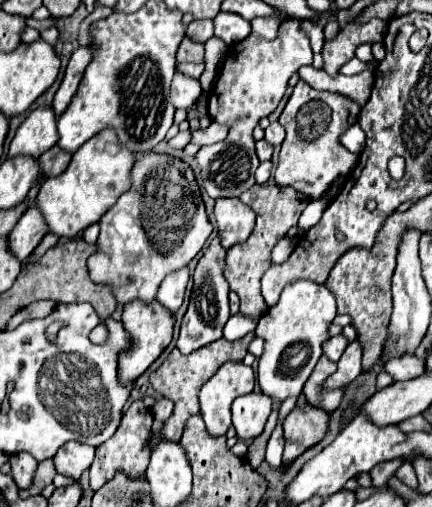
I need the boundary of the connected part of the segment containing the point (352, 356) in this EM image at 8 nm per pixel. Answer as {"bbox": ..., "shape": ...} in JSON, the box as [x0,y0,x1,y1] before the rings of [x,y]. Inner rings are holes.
{"bbox":[328,341,362,389],"shape":[[[356,341],[350,343],[348,349],[344,351],[342,359],[338,361],[338,371],[328,379],[328,385],[332,385],[332,389],[336,385],[348,385],[360,373],[362,373],[362,345]]]}

